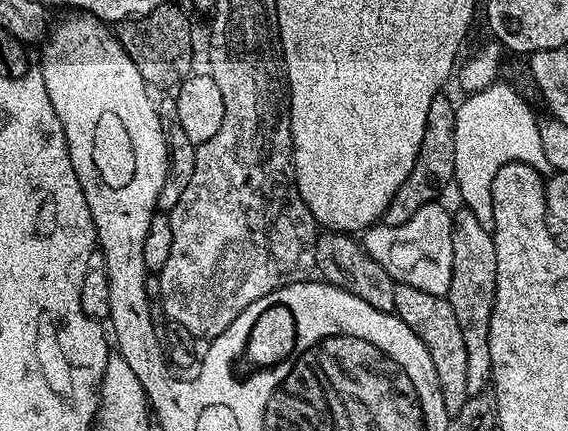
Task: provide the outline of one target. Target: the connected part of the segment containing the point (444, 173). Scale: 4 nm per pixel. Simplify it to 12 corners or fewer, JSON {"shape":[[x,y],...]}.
{"shape":[[432,99],[416,163],[381,224],[438,201],[456,167],[455,102]]}

